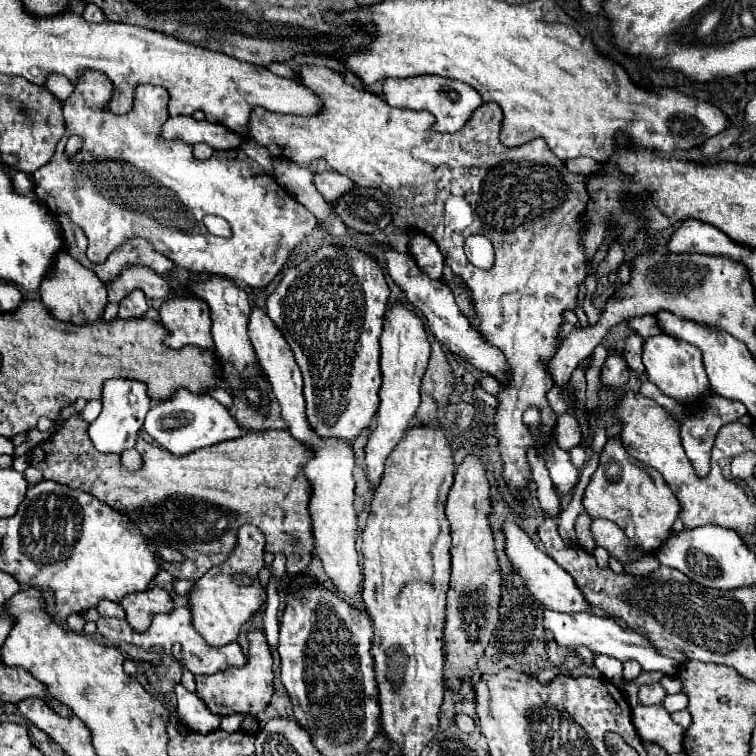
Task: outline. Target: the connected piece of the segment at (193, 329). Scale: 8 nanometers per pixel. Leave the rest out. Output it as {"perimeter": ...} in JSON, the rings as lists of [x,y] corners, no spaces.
{"perimeter":[[[196,296],[172,298],[160,306],[160,322],[170,336],[164,336],[164,344],[170,348],[198,346],[214,352],[210,334],[210,308]]]}

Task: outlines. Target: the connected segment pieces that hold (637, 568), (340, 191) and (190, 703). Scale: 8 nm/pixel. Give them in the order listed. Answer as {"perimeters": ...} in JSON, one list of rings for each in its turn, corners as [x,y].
{"perimeters":[[[[642,556],[640,560],[636,560],[634,562],[634,570],[630,570],[630,572],[636,572],[636,576],[646,576],[646,574],[650,574],[652,570],[656,570],[660,566],[660,562],[658,562],[658,558],[656,556]]],[[[330,170],[330,172],[322,172],[322,174],[314,174],[314,182],[316,188],[320,190],[320,194],[330,202],[336,204],[346,192],[350,192],[354,188],[352,180]]],[[[178,684],[174,688],[174,692],[178,698],[176,712],[178,712],[178,718],[182,720],[184,726],[188,726],[190,730],[196,730],[198,734],[208,734],[208,732],[220,728],[220,716],[212,714],[204,706],[204,702],[198,698],[198,694],[188,692],[182,684]]]]}

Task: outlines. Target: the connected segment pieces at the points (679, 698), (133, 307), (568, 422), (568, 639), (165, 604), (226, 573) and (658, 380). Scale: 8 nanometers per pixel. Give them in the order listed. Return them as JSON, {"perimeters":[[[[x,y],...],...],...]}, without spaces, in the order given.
{"perimeters":[[[[680,692],[680,694],[674,694],[674,696],[666,696],[664,702],[662,702],[662,706],[672,714],[672,712],[676,712],[676,710],[686,708],[686,706],[688,706],[688,698],[686,698],[682,692]]],[[[132,290],[126,298],[120,300],[118,318],[140,318],[148,310],[148,300],[142,290]]],[[[562,414],[558,416],[556,428],[554,428],[554,438],[558,442],[558,446],[566,452],[570,452],[574,446],[580,444],[582,440],[582,432],[580,426],[576,422],[576,418],[572,414]]],[[[544,610],[544,630],[548,634],[548,638],[556,640],[556,644],[564,646],[564,648],[580,648],[586,646],[590,648],[594,654],[606,654],[606,656],[614,656],[620,662],[626,660],[638,660],[642,670],[660,670],[664,674],[676,674],[678,670],[678,662],[674,658],[662,656],[656,652],[656,648],[650,642],[644,642],[644,638],[640,638],[640,634],[632,632],[632,630],[624,630],[616,620],[608,618],[608,616],[600,616],[594,612],[576,612],[576,614],[564,614],[564,612],[552,612],[552,610]]],[[[150,588],[144,592],[128,594],[120,600],[120,606],[126,612],[126,622],[134,632],[148,630],[152,616],[158,612],[172,612],[174,602],[170,594],[162,588]]],[[[244,524],[238,530],[238,540],[230,556],[222,566],[210,568],[188,594],[192,610],[192,626],[206,640],[208,646],[224,646],[234,642],[240,626],[264,604],[266,592],[260,586],[258,572],[264,566],[264,534],[252,526]]],[[[664,332],[646,338],[642,362],[646,366],[648,380],[654,382],[666,396],[676,398],[678,402],[684,402],[684,404],[694,402],[694,400],[698,400],[698,396],[702,396],[710,388],[708,378],[704,374],[700,350],[690,346],[688,342],[676,340],[676,338],[668,336],[668,334],[664,334]]]]}

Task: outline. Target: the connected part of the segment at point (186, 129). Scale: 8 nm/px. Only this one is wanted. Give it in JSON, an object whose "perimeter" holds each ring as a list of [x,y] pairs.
{"perimeter":[[[174,116],[168,118],[162,126],[164,138],[178,138],[184,144],[210,144],[214,150],[234,150],[240,146],[242,136],[224,128],[222,124],[214,124],[208,120],[194,120],[192,116]]]}

